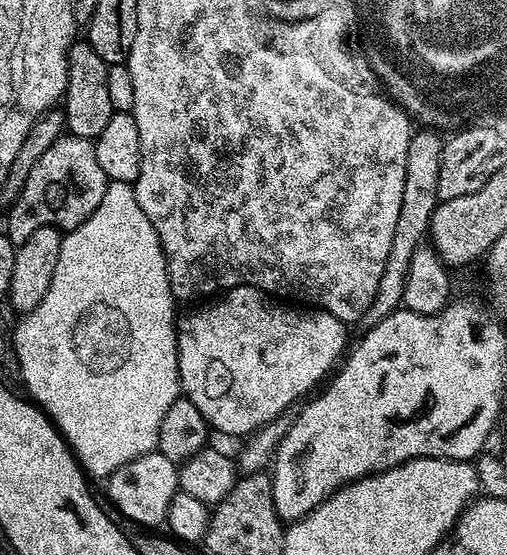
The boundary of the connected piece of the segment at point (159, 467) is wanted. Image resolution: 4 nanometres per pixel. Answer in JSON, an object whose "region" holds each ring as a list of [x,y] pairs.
{"region":[[[155,450],[138,456],[134,461],[122,465],[112,475],[107,476],[108,499],[117,507],[120,515],[130,517],[134,525],[144,529],[156,529],[165,522],[170,509],[170,501],[180,486],[177,464],[170,461],[161,451]]]}

